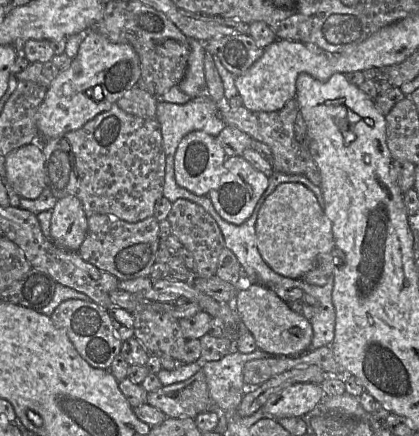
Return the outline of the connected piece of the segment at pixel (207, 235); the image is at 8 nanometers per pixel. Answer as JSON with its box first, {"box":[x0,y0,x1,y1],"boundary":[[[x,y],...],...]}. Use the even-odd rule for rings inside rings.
{"box":[167,199,225,278],"boundary":[[[187,199],[173,202],[167,220],[171,226],[171,233],[176,237],[194,257],[195,269],[193,277],[208,278],[216,276],[219,256],[225,248],[222,232],[215,219],[202,206]]]}

